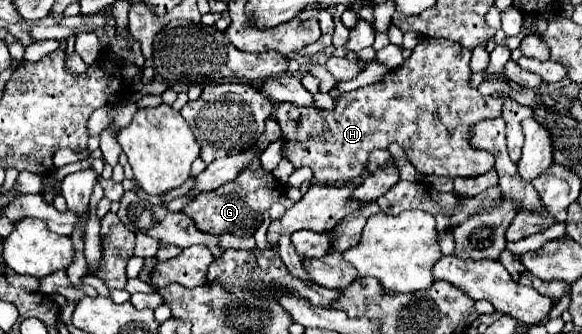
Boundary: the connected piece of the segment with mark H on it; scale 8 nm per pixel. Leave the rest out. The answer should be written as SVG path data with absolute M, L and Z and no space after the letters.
M426 38L424 42L420 42L412 56L408 60L404 60L404 64L392 72L386 74L384 80L376 82L376 84L370 84L366 88L358 88L354 92L348 92L348 94L342 94L338 100L336 100L336 108L334 110L320 110L320 108L292 108L292 104L280 104L276 108L276 120L280 122L280 128L282 128L282 136L286 138L286 144L284 144L284 158L288 158L294 168L302 168L302 166L308 166L312 168L314 172L314 178L318 182L324 182L324 184L334 184L334 182L350 182L352 178L358 178L364 170L366 170L366 160L368 160L368 154L376 148L388 148L388 144L396 142L400 146L404 146L404 152L410 160L410 164L422 172L422 174L434 174L434 176L446 176L446 178L476 178L488 170L494 168L494 160L492 160L492 154L488 152L474 152L470 140L468 140L468 128L472 126L472 122L476 124L476 120L486 120L486 118L492 118L492 116L500 116L502 114L502 98L498 94L492 94L492 96L482 96L476 88L470 88L470 76L472 76L472 70L470 70L470 52L460 46L458 42L450 42L450 40L434 40L434 38Z

